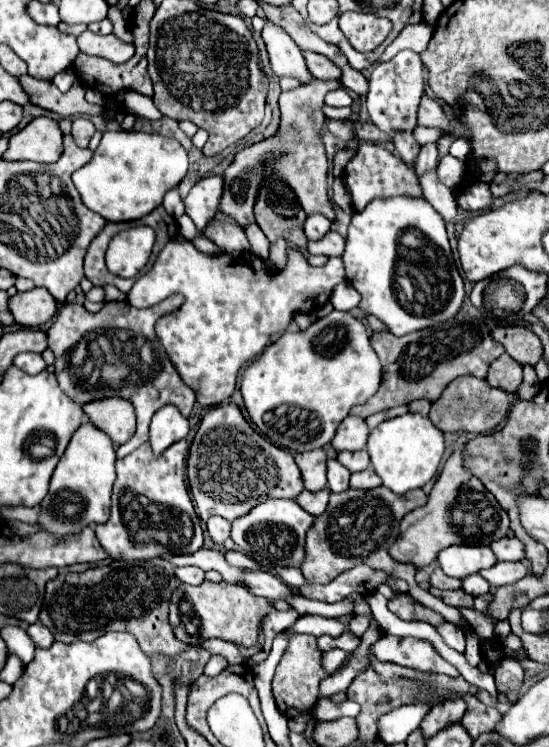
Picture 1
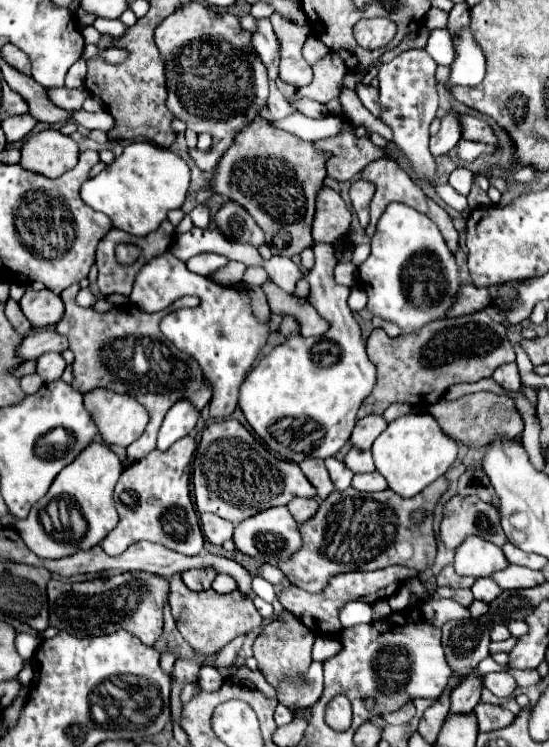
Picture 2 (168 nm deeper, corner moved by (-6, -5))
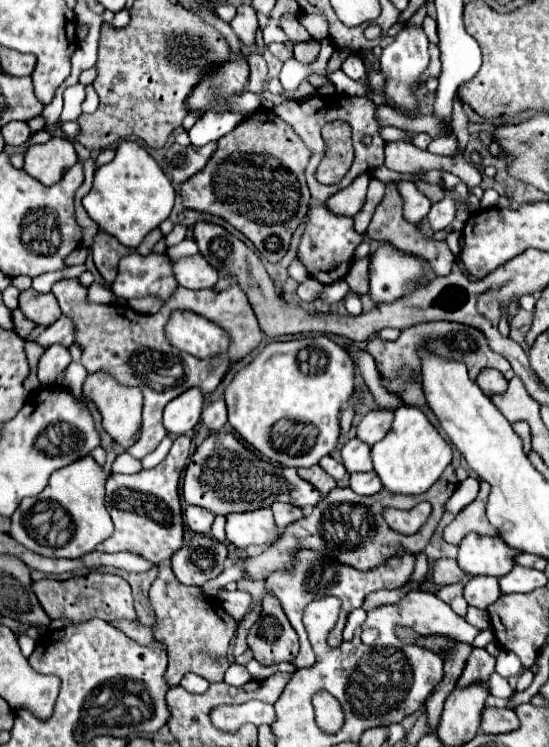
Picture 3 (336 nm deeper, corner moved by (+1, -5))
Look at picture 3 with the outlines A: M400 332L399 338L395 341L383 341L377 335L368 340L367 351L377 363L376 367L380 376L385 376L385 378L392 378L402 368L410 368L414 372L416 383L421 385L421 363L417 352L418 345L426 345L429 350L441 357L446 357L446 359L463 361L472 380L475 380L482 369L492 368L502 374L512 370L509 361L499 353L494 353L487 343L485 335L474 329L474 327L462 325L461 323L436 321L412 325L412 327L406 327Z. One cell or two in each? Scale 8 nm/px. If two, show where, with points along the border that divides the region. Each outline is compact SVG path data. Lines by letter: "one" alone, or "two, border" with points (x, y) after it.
A: one

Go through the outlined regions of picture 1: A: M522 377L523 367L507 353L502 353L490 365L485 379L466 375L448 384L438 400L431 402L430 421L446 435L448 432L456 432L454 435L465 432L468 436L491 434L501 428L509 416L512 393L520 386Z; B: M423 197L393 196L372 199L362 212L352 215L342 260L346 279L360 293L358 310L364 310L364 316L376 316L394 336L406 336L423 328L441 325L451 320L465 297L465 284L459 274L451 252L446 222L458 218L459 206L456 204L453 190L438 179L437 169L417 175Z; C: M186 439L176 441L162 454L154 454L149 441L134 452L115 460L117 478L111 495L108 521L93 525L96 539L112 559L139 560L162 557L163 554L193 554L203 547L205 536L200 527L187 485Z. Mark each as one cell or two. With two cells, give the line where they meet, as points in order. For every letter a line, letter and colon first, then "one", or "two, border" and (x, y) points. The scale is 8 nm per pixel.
A: two, border (485, 378), (490, 385), (499, 387), (511, 394)
B: two, border (422, 198), (427, 201), (445, 222)
C: one

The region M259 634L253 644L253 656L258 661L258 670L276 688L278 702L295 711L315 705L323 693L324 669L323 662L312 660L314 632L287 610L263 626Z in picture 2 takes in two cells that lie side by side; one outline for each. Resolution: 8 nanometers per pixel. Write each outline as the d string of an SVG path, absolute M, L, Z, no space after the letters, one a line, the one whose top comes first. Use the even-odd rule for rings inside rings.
M287 610L281 616L274 618L269 625L263 626L259 634L253 644L253 656L258 661L258 670L266 681L275 688L285 682L296 688L305 688L305 676L310 664L313 663L312 652L316 640L314 632L310 632L302 621Z
M313 661L313 663L310 664L305 678L305 688L296 688L289 682L282 683L282 685L276 687L278 702L295 711L315 705L323 693L323 662Z

